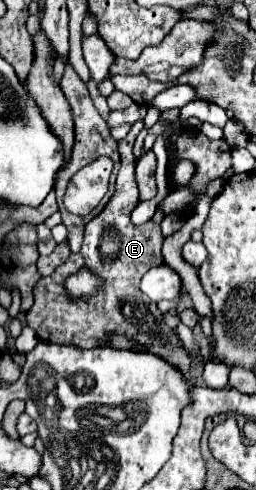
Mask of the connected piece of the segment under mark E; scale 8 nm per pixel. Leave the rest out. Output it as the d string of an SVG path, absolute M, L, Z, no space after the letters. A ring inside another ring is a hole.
M136 121L130 133L118 141L120 171L116 177L114 195L106 203L104 211L86 223L82 249L78 253L72 253L60 267L54 269L52 275L42 277L38 281L38 285L34 287L34 305L28 311L26 323L36 331L38 339L58 345L74 345L78 349L92 349L104 333L124 333L144 345L150 353L160 355L168 363L176 365L188 377L190 357L180 343L172 343L172 339L176 339L176 331L162 321L162 313L156 303L150 303L150 299L146 299L146 295L142 295L138 287L142 275L150 267L164 263L160 253L164 241L160 225L154 221L134 225L130 221L130 213L138 205L138 185L134 179L136 159L132 155L132 145L142 127L144 123ZM78 269L90 269L102 279L102 285L94 295L70 299L68 291L64 289L64 283L70 275L78 273Z

